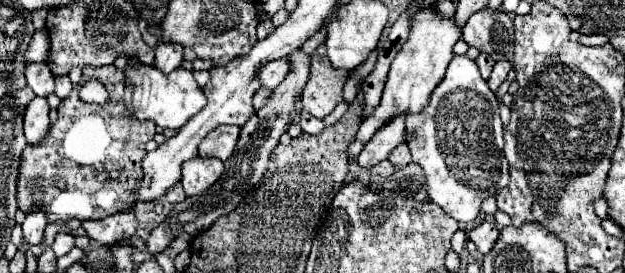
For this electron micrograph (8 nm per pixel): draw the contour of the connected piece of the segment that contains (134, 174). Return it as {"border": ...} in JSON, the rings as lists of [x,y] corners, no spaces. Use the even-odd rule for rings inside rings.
{"border":[[[85,66],[81,84],[77,84],[71,94],[61,100],[59,108],[59,118],[51,126],[49,134],[35,146],[27,146],[25,152],[21,154],[21,168],[19,168],[19,184],[17,184],[17,206],[27,214],[31,210],[31,204],[43,204],[47,208],[47,214],[51,216],[49,222],[57,220],[69,220],[69,218],[79,218],[79,220],[99,220],[105,216],[111,216],[115,212],[131,210],[137,192],[143,182],[143,168],[141,160],[147,154],[145,144],[155,136],[155,124],[153,122],[141,122],[133,120],[123,110],[123,70],[115,66]],[[89,80],[99,80],[107,92],[109,92],[109,102],[107,104],[87,104],[79,98],[79,90],[85,82]],[[65,182],[65,190],[57,190],[55,184]]]}

